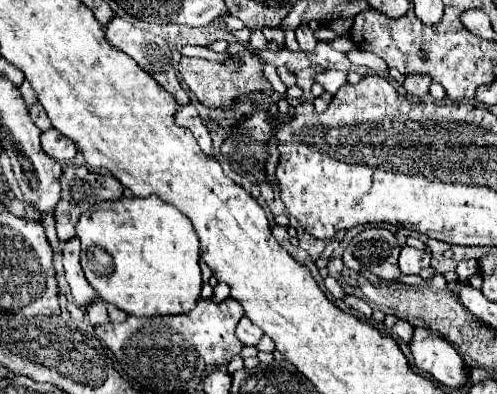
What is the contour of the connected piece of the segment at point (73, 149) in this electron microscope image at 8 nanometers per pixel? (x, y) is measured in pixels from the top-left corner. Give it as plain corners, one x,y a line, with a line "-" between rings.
55,128
41,134
41,146
45,154
49,154
57,162
71,162
77,154
77,146
69,138
59,134

